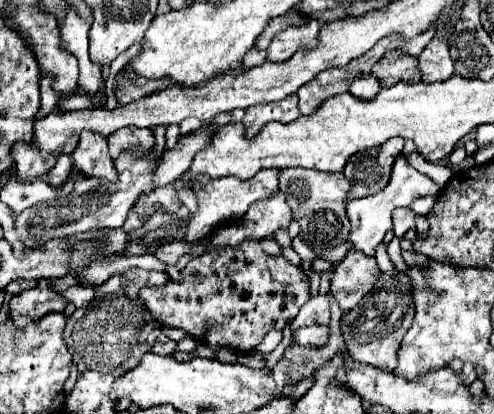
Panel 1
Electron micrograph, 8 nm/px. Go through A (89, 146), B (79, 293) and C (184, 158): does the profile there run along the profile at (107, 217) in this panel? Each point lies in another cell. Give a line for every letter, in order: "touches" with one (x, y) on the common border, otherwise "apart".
A: touches (106, 178)
B: apart
C: touches (152, 174)

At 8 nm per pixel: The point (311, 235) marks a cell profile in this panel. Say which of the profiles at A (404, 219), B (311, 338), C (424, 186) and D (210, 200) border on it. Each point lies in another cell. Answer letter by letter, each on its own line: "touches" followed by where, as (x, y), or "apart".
A: apart
B: apart
C: touches (347, 220)
D: touches (277, 179)

